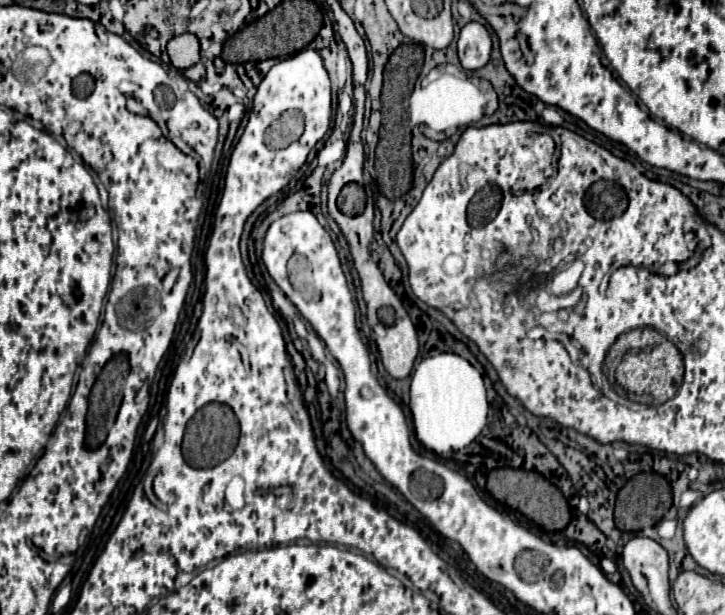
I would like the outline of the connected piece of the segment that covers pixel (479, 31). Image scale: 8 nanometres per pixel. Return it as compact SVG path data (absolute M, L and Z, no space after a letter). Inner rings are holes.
M466 23L458 35L458 57L464 69L474 71L488 63L492 41L484 25Z

